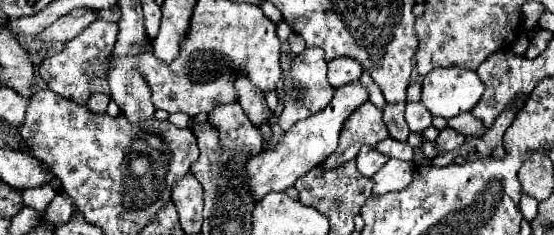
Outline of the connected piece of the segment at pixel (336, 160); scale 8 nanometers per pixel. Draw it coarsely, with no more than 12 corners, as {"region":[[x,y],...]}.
{"region":[[361,104],[341,128],[333,170],[355,160],[361,146],[387,138],[381,110]]}

